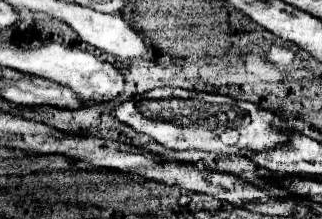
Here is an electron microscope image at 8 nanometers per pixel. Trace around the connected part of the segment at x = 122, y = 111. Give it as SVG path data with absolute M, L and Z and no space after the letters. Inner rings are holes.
M158 87L130 97L128 101L114 103L110 107L110 115L130 125L138 133L150 135L154 141L168 149L202 149L216 155L236 155L244 147L252 151L262 151L286 141L284 121L268 109L260 109L254 103L236 101L226 95L198 93L178 87ZM228 129L238 131L238 141L234 145L226 145L220 139L222 133Z

